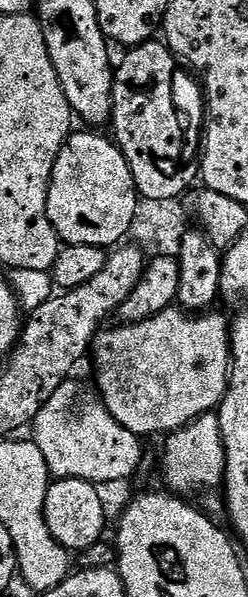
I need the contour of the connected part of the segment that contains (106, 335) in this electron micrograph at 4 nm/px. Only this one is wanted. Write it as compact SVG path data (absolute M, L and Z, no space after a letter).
M180 308L163 310L157 316L146 318L140 322L128 322L118 324L112 330L108 328L100 329L93 341L93 358L95 354L95 378L99 381L99 394L104 408L116 418L120 424L124 425L129 432L138 436L145 434L160 434L166 436L172 430L179 430L182 426L188 426L193 420L200 418L202 414L212 413L218 407L220 400L227 391L227 378L231 375L231 331L229 329L229 318L223 314L213 314L214 312L188 313Z

